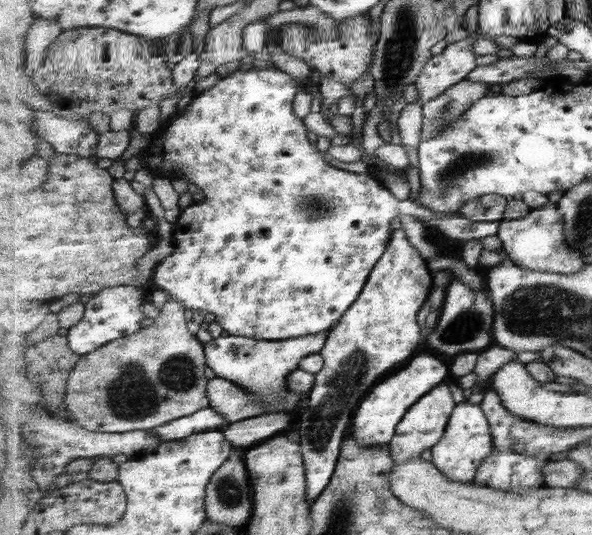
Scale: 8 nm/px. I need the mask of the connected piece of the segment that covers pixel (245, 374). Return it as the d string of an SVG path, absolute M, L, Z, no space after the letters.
M329 333L280 341L220 336L204 344L206 361L217 378L240 386L246 393L256 396L262 404L268 404L272 408L286 402L286 395L290 390L287 384L288 376L294 370L299 370L298 366L303 359L321 353L326 345L327 334Z

